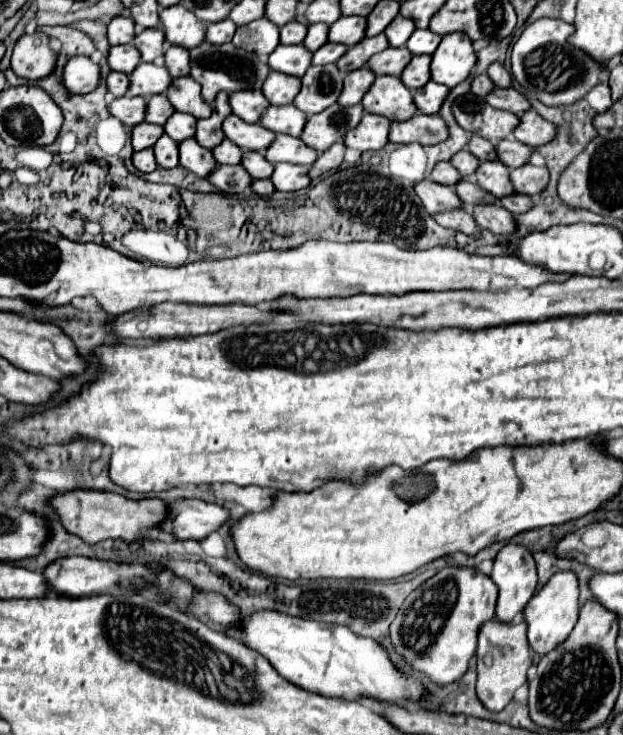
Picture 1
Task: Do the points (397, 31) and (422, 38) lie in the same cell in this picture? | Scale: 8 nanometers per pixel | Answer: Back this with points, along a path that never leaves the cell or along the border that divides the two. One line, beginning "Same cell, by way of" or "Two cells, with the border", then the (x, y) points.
Two cells, with the border (406, 46), (407, 41), (413, 36), (413, 33), (416, 31), (416, 28)

